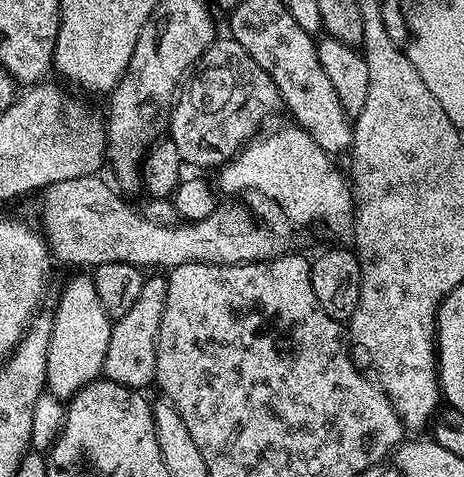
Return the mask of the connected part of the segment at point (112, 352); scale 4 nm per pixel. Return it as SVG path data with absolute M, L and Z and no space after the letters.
M150 273L143 278L140 294L132 304L132 309L128 309L124 317L113 320L108 337L108 353L104 353L102 366L102 375L105 378L135 389L146 389L146 386L154 383L158 330L167 297L168 285L165 274Z

